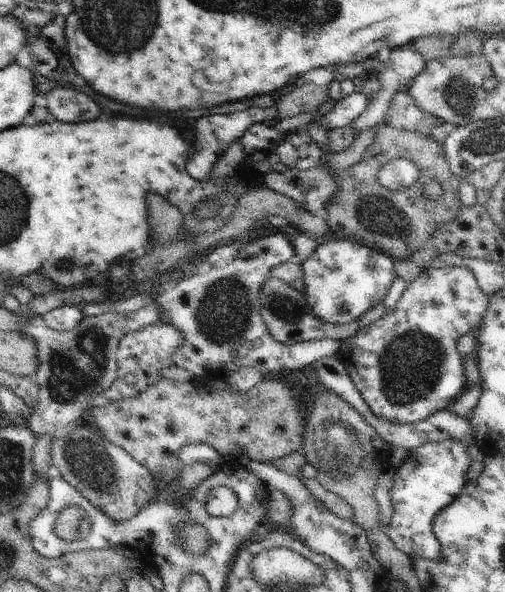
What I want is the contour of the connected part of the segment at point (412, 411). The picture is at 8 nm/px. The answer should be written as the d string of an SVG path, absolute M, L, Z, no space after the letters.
M465 265L461 267L449 266L444 268L425 268L421 270L419 277L408 283L403 295L395 305L390 308L384 315L369 326L361 328L357 335L348 337L340 343L339 358L345 366L349 377L353 380L355 387L360 391L366 404L376 416L381 416L386 420L391 420L396 424L419 423L427 419L434 413L443 411L453 403L469 386L469 381L465 376L463 363L465 356L457 349L457 340L471 331L475 332L481 323L488 306L488 297L479 289L475 274Z

